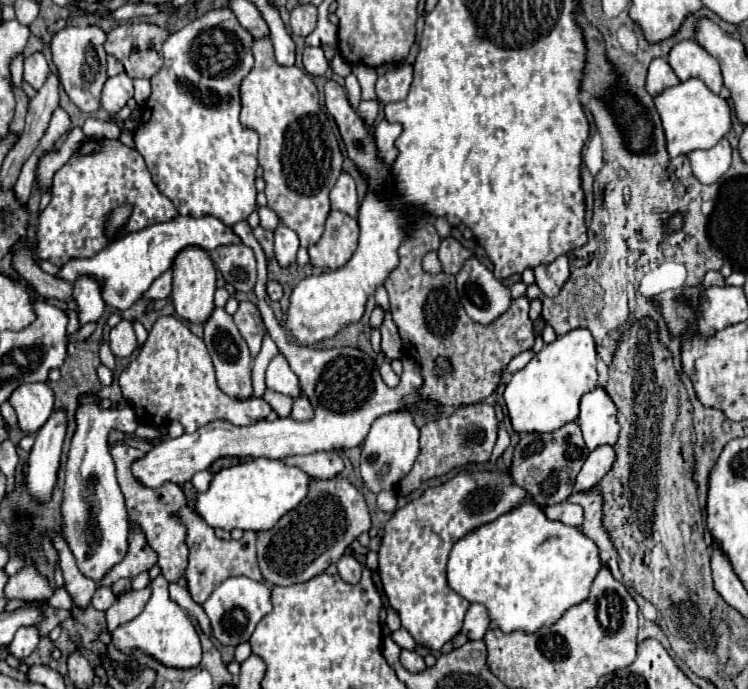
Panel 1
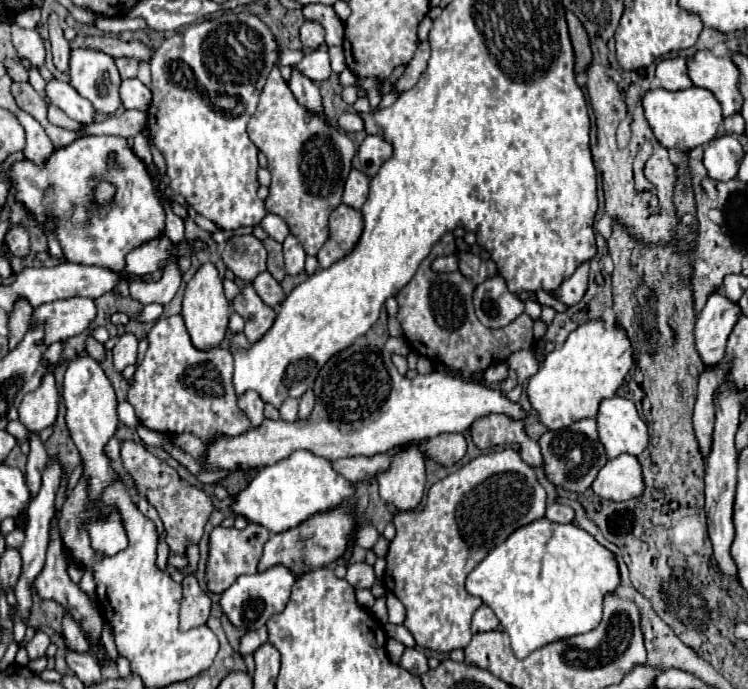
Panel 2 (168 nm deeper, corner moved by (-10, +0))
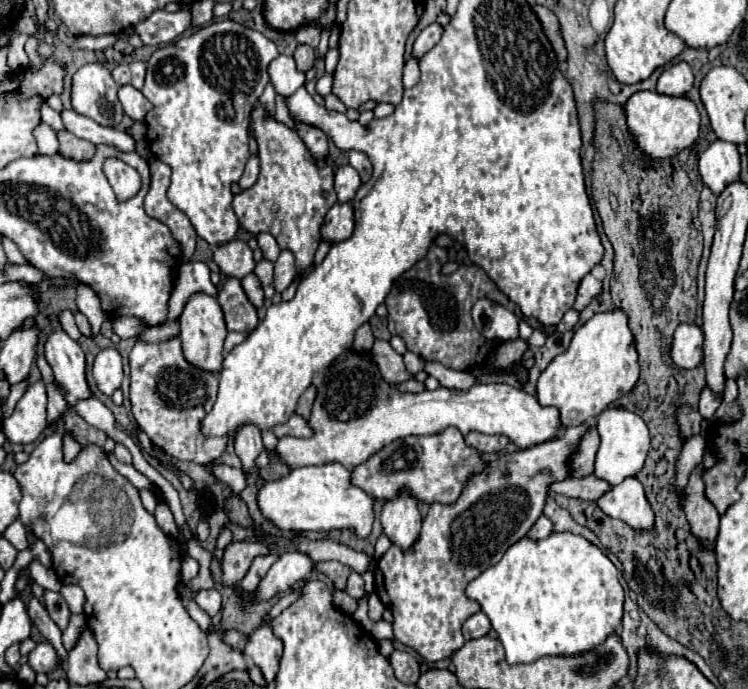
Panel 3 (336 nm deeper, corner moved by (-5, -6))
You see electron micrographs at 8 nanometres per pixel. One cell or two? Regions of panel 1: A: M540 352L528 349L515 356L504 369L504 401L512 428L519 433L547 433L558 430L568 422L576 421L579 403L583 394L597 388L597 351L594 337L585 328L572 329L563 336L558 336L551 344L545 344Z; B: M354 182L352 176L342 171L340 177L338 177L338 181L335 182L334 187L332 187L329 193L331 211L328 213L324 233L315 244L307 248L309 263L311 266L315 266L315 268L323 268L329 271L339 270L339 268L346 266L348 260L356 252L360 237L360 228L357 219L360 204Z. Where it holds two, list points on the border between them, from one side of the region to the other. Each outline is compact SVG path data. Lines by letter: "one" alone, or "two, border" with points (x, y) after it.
A: two, border (537, 353), (521, 368), (506, 380)
B: two, border (331, 209), (337, 209), (356, 217)

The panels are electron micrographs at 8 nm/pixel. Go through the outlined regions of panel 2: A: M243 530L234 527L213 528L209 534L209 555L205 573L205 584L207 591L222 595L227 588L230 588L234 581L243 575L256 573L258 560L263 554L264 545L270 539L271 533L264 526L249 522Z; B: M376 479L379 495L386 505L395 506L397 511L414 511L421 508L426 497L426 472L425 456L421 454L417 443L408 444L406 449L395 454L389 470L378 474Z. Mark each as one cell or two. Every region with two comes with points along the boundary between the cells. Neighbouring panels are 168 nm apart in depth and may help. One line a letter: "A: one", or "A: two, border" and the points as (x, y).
A: one
B: one

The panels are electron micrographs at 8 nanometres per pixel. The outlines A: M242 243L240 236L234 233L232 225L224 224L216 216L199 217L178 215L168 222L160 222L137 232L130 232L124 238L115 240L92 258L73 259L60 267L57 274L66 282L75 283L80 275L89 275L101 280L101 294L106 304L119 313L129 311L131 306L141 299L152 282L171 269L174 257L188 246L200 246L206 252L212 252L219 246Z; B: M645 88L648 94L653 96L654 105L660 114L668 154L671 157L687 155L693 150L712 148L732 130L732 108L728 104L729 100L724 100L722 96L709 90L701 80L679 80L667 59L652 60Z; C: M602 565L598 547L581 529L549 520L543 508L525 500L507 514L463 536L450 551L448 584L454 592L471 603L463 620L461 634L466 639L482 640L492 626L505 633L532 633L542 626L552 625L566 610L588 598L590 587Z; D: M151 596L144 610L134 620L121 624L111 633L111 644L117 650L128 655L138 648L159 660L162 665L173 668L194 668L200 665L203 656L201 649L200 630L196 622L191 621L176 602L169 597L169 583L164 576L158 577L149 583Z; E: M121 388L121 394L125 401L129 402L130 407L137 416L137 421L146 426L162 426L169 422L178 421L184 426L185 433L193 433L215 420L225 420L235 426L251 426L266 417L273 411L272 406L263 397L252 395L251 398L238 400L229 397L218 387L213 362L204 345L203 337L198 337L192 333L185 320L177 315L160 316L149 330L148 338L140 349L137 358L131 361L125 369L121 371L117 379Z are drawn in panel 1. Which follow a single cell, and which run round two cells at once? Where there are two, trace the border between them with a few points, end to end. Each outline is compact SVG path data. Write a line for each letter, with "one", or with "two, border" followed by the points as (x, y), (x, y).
A: one
B: two, border (680, 80), (675, 85), (664, 89), (653, 97)
C: two, border (471, 603), (477, 602), (483, 605), (487, 610), (492, 625)
D: one
E: one

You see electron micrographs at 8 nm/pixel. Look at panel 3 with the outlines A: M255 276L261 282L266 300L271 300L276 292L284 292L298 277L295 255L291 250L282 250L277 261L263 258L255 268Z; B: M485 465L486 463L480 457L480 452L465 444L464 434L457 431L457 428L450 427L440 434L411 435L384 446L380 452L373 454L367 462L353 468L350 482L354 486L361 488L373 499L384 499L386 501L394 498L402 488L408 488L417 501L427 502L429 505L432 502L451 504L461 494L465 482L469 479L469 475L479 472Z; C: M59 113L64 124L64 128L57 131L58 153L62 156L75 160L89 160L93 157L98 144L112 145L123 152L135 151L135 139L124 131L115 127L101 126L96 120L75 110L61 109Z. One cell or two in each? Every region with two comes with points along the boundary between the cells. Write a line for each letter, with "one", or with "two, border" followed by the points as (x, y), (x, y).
A: two, border (274, 263), (273, 287), (276, 291)
B: one
C: two, border (64, 128), (78, 137), (88, 139), (95, 145)

